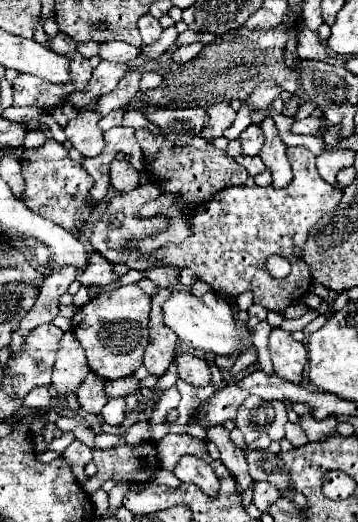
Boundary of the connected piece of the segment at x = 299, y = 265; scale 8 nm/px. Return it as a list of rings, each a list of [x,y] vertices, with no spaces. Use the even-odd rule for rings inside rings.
[[[289,147],[287,158],[293,172],[293,181],[283,189],[271,187],[233,187],[225,189],[205,203],[191,211],[193,215],[193,235],[185,245],[167,245],[167,253],[135,255],[129,257],[123,253],[123,241],[113,241],[113,231],[123,229],[115,227],[107,231],[107,243],[97,241],[95,251],[107,255],[111,263],[127,263],[129,267],[147,269],[151,265],[177,265],[189,267],[197,273],[197,279],[209,283],[215,293],[225,297],[237,297],[243,291],[253,293],[253,301],[261,303],[267,309],[283,313],[291,303],[305,297],[311,287],[311,271],[303,257],[297,257],[295,251],[305,247],[311,229],[315,223],[337,207],[341,201],[341,191],[321,179],[315,167],[315,155],[305,147]],[[269,255],[283,255],[291,261],[291,273],[285,279],[273,279],[265,269],[265,259]]]

